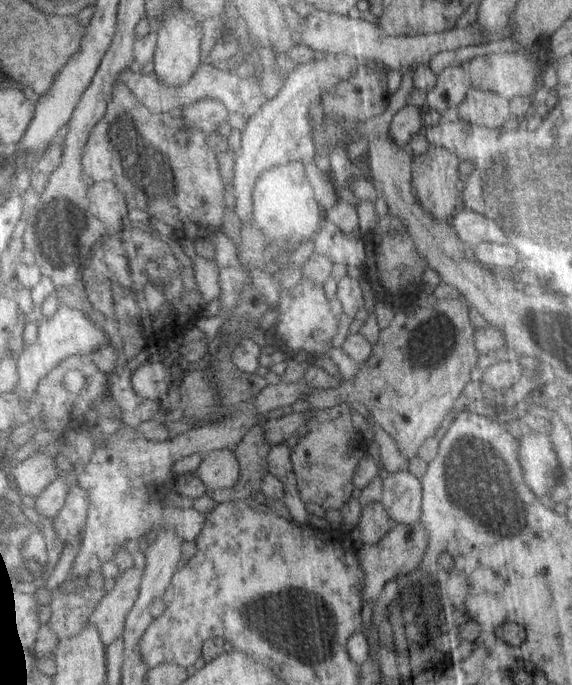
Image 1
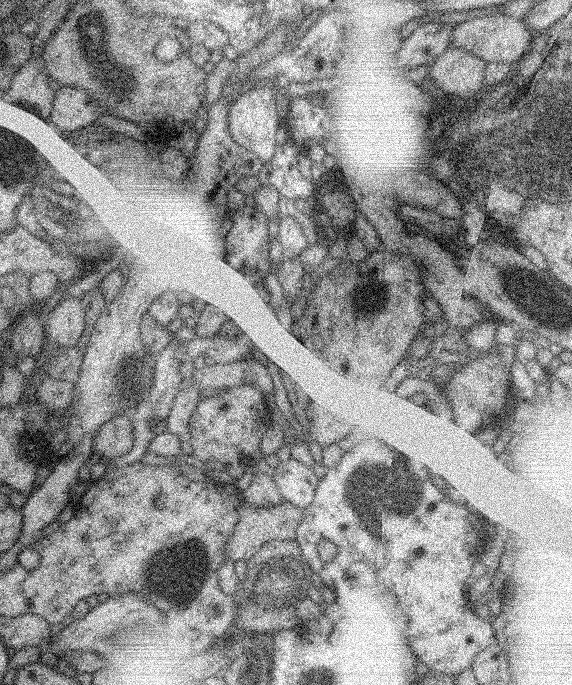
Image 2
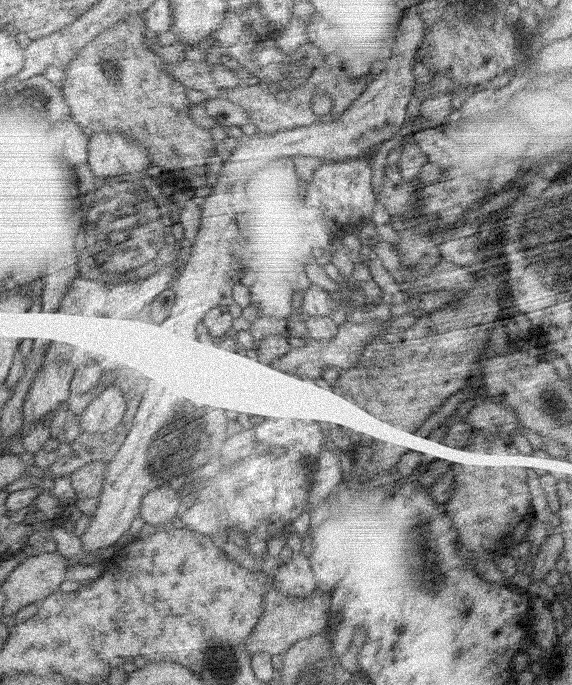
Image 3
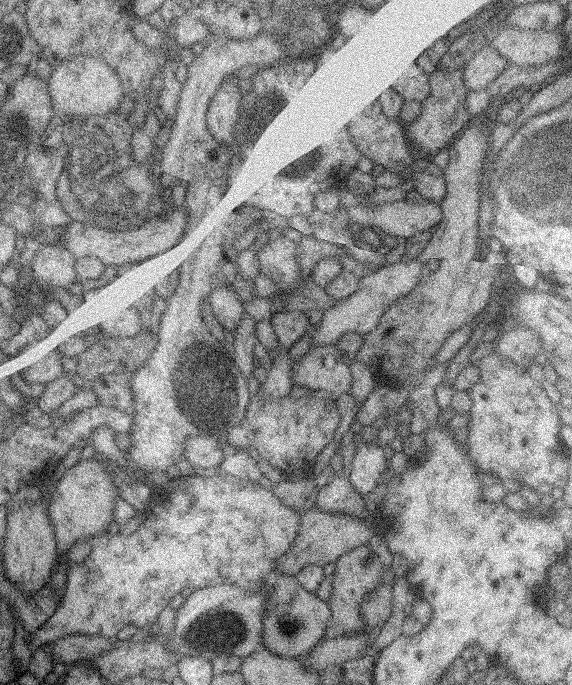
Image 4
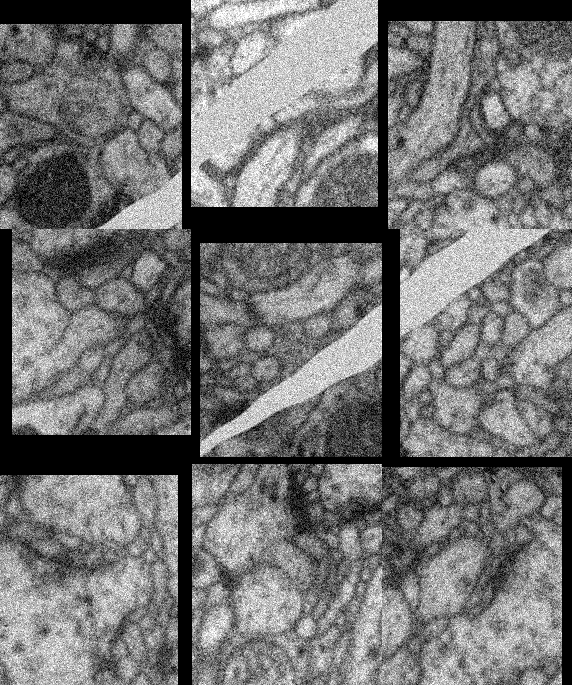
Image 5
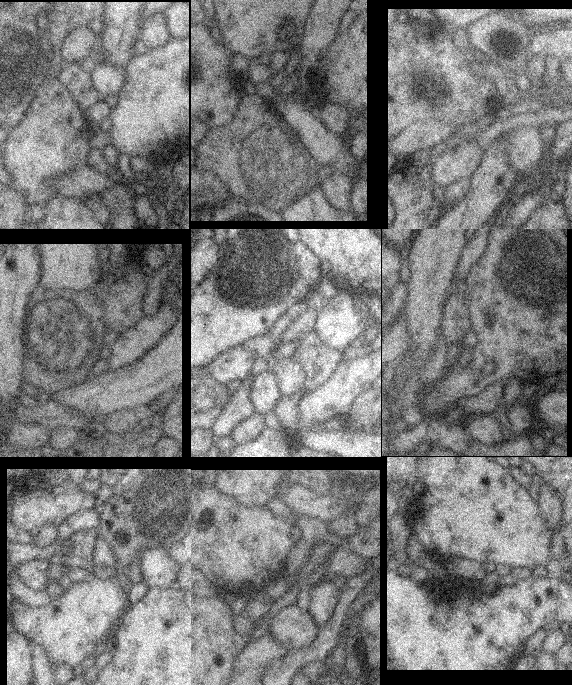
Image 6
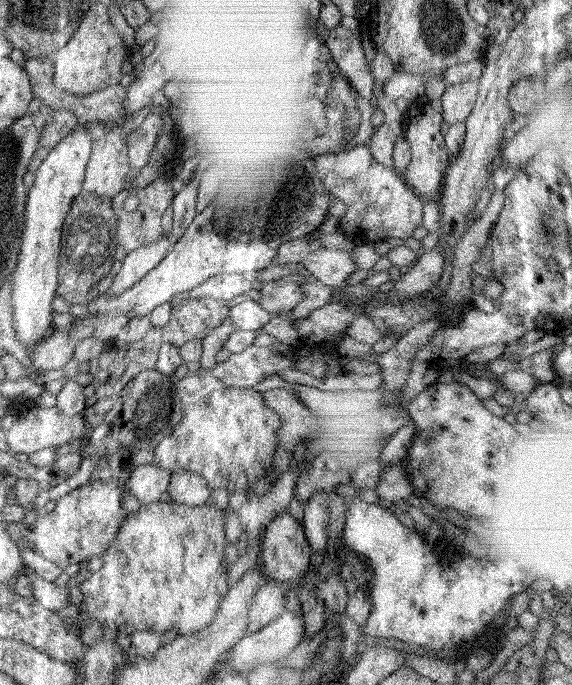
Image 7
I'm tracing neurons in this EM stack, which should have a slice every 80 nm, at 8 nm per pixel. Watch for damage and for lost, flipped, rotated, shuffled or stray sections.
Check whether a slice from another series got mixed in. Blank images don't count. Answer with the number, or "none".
none

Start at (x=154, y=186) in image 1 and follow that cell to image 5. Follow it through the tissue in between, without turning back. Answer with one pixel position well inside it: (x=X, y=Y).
(x=258, y=526)

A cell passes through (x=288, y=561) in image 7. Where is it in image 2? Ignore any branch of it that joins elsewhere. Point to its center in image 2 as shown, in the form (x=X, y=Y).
(x=261, y=491)

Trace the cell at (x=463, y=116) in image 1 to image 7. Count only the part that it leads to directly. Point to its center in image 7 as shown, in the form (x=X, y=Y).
(x=456, y=103)

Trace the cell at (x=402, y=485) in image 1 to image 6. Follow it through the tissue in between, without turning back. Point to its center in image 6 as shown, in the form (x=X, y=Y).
(x=325, y=595)

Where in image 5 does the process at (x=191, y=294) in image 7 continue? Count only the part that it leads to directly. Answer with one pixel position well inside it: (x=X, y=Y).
(x=451, y=313)

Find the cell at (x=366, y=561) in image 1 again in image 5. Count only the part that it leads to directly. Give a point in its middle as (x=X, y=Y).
(x=89, y=328)

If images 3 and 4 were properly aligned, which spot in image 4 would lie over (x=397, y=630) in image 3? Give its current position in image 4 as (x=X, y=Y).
(x=441, y=539)

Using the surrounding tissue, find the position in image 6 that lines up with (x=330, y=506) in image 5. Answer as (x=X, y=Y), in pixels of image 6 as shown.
(x=132, y=145)

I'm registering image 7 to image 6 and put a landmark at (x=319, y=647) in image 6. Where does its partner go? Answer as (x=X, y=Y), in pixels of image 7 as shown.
(x=313, y=569)

